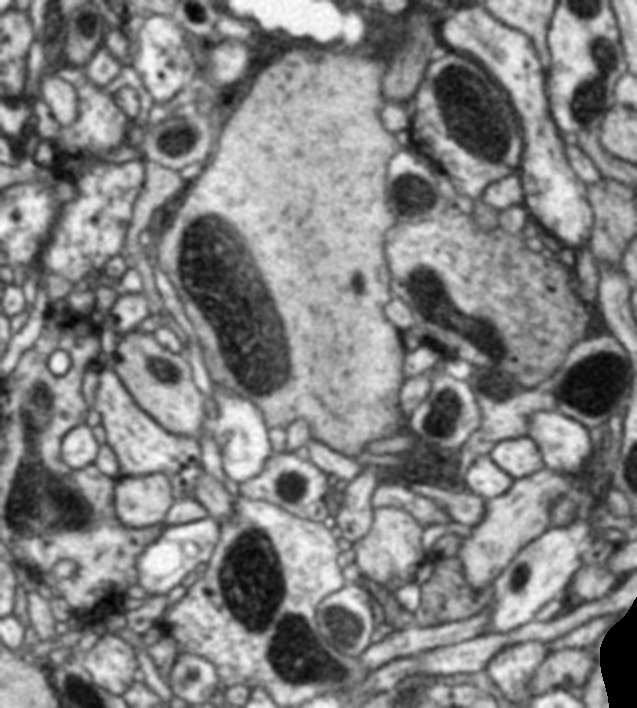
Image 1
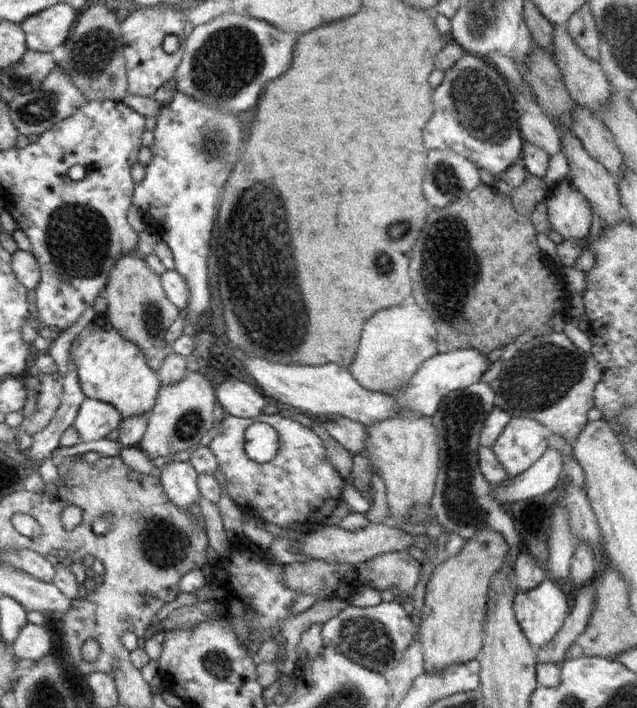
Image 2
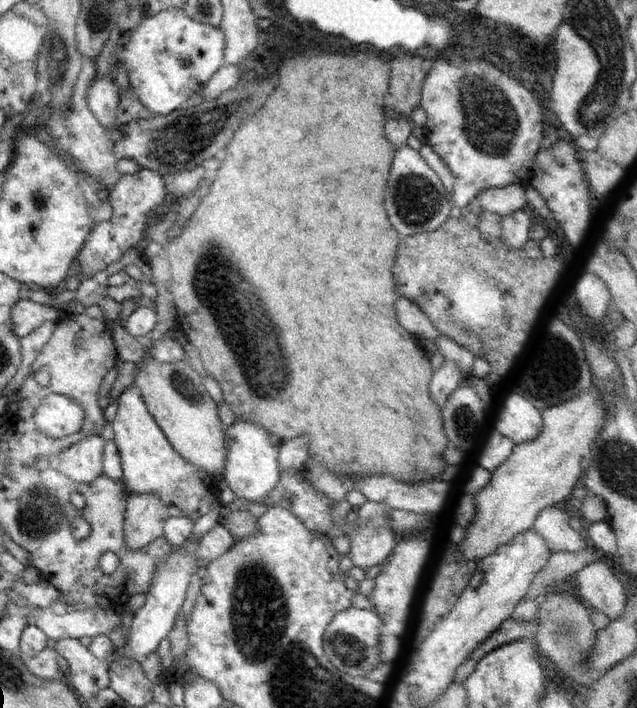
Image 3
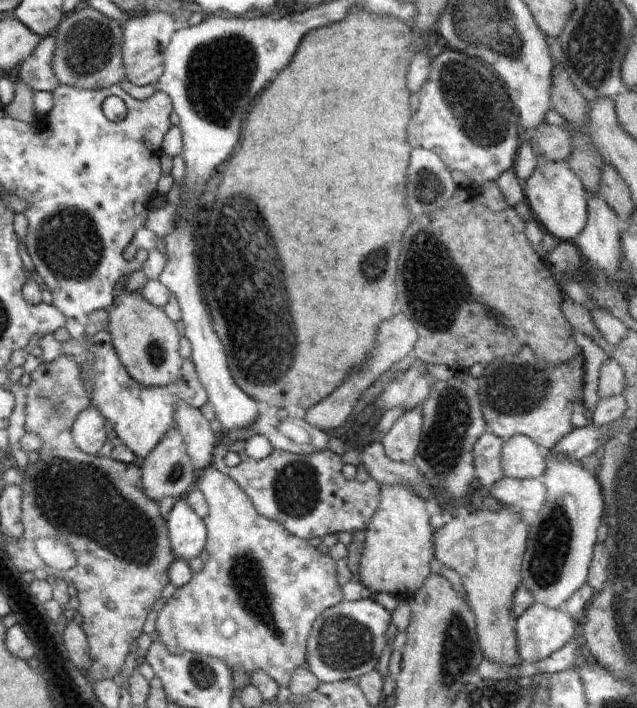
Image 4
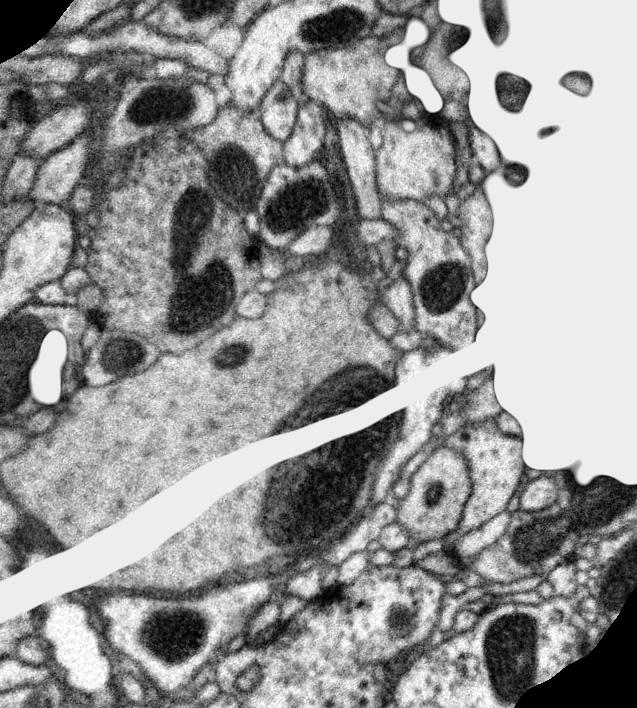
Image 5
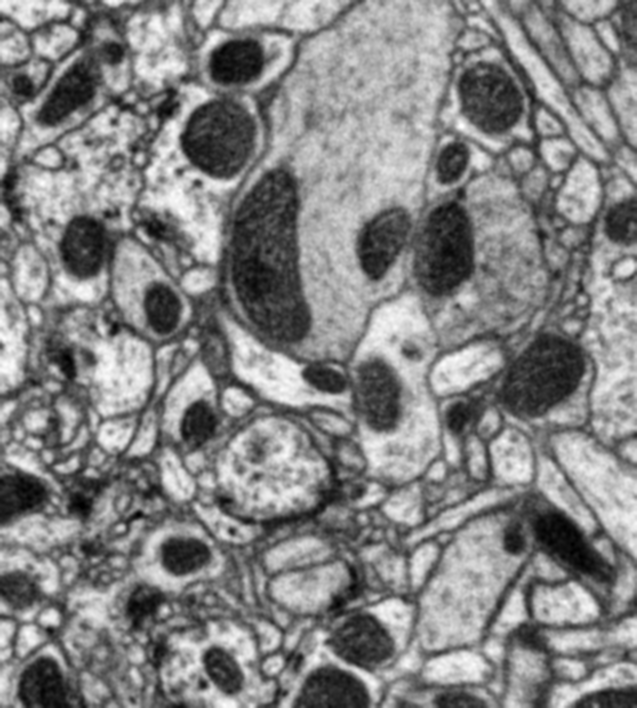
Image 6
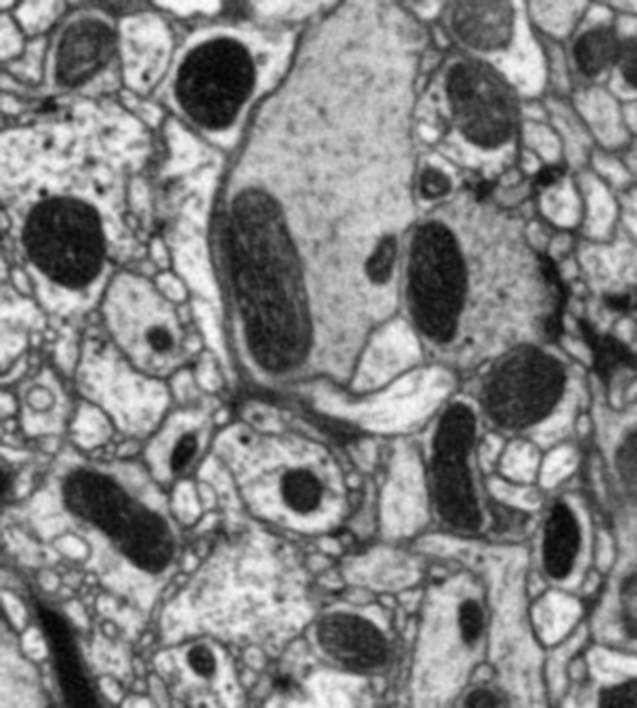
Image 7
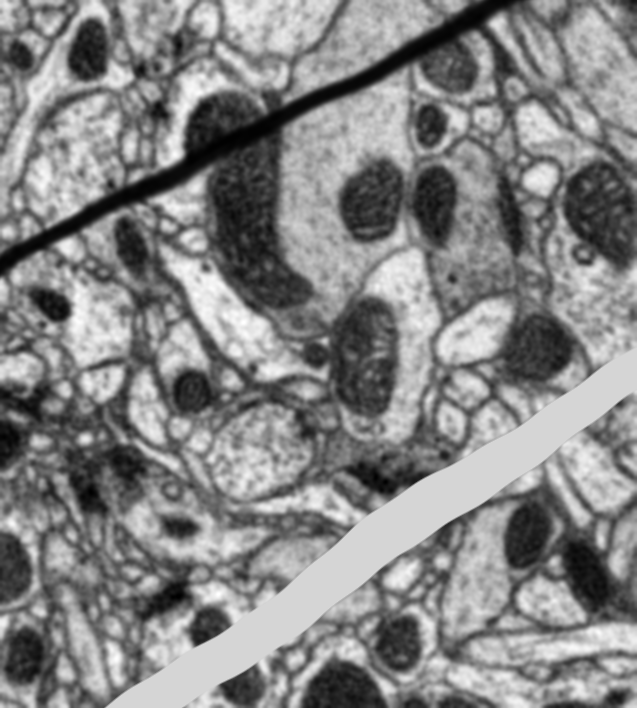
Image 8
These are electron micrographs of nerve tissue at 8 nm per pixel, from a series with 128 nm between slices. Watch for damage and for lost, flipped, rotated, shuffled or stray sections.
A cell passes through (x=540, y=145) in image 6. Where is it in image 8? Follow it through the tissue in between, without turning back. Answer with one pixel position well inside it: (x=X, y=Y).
(x=603, y=205)

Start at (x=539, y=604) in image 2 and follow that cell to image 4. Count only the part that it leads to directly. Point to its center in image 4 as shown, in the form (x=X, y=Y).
(x=542, y=630)

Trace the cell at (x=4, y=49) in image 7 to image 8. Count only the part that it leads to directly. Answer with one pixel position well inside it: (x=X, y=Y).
(x=11, y=12)

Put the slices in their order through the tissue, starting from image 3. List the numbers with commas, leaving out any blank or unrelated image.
3, 1, 5, 4, 7, 2, 6, 8

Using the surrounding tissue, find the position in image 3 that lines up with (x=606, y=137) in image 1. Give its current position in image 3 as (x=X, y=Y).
(x=622, y=138)

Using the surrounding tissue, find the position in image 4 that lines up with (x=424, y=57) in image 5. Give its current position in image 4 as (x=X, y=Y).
(x=460, y=625)

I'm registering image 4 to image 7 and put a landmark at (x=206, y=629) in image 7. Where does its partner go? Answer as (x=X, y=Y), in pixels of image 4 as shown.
(x=211, y=639)

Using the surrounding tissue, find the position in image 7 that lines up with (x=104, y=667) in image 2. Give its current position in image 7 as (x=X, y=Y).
(x=105, y=669)

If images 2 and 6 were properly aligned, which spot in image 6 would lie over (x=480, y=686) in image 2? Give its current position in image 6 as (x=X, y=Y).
(x=491, y=684)

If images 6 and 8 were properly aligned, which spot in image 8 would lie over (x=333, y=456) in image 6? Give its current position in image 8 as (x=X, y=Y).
(x=320, y=437)

